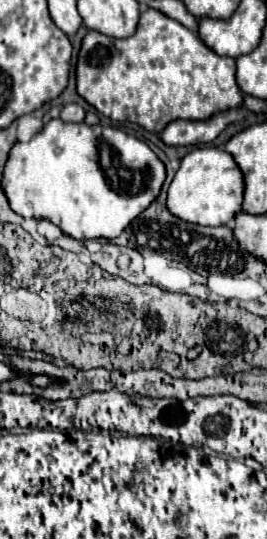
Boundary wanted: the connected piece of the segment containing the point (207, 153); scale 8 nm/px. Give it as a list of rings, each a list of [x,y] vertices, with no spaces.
[[[197,148],[189,152],[181,168],[177,170],[169,194],[167,208],[181,220],[199,226],[223,226],[229,224],[243,210],[243,172],[235,164],[235,158],[221,148]]]

